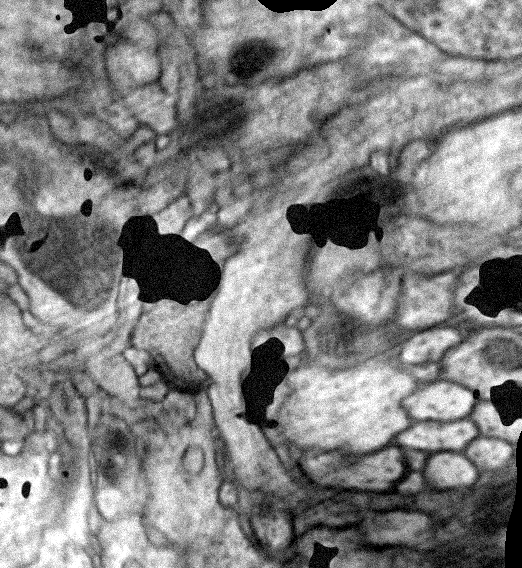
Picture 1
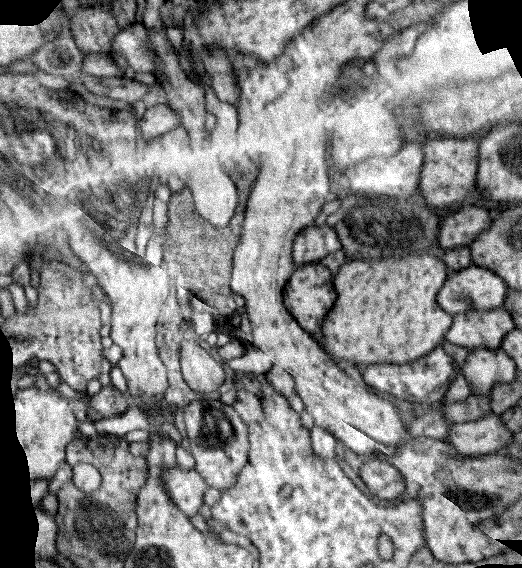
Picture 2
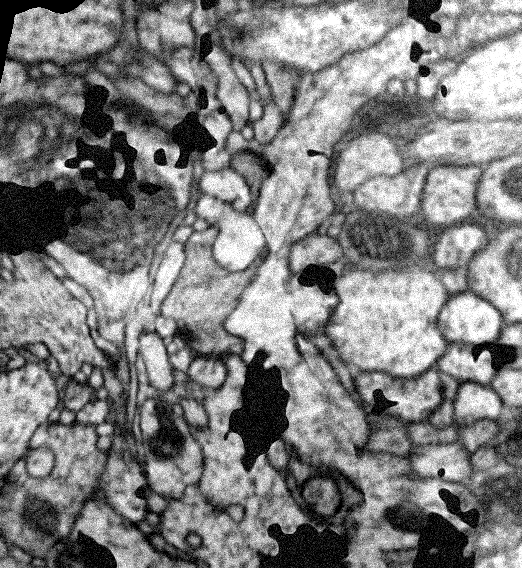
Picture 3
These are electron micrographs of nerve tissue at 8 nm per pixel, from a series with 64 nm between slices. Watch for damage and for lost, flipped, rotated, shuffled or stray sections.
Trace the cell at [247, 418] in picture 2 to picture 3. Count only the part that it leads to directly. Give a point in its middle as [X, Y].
[195, 414]

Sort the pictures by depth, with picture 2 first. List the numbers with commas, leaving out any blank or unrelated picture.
2, 3, 1

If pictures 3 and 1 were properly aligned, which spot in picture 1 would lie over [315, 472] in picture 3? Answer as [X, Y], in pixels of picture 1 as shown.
[266, 514]

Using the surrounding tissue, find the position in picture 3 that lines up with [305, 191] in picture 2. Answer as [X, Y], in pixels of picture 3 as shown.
[308, 204]

